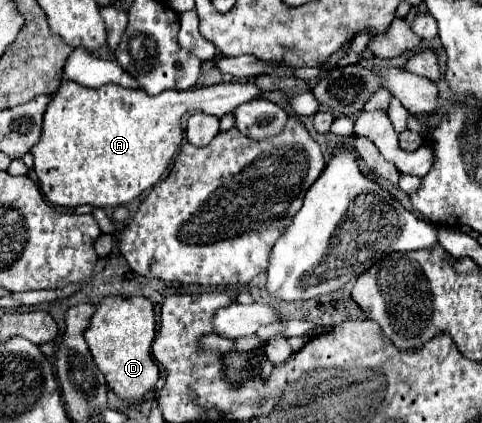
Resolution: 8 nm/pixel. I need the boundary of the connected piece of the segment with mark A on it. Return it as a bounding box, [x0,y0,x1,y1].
[31,81,259,207]

